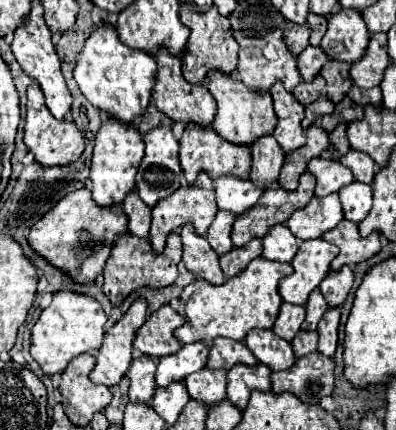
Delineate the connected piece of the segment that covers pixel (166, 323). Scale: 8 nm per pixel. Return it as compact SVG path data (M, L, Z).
M162 306L138 330L134 348L150 358L176 354L180 350L180 342L176 342L174 330L182 324L184 324L184 318L176 310L172 310L172 306Z

